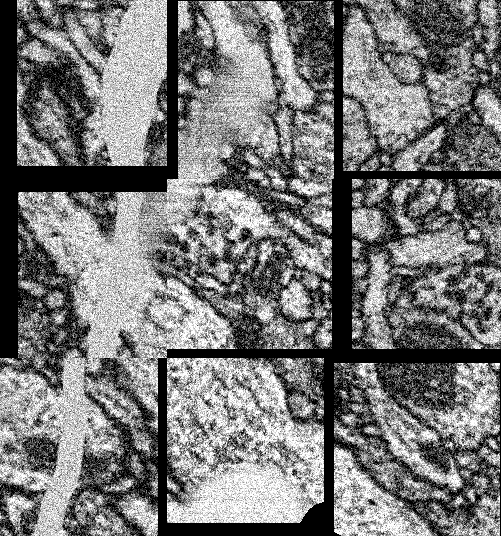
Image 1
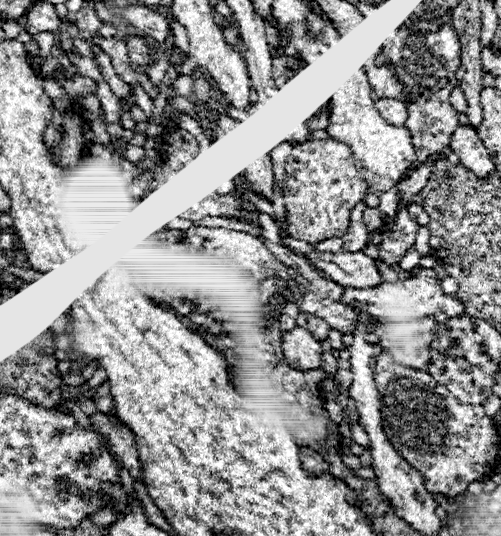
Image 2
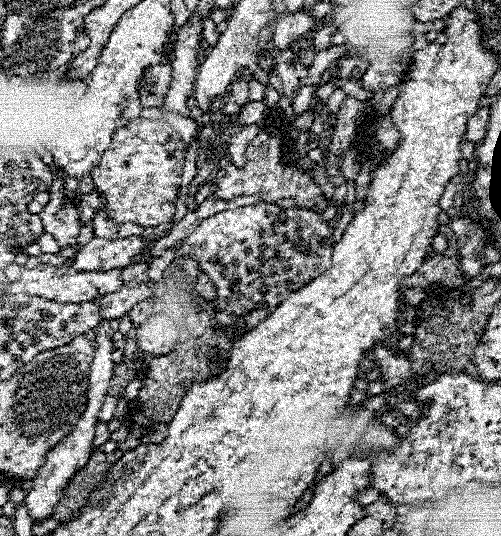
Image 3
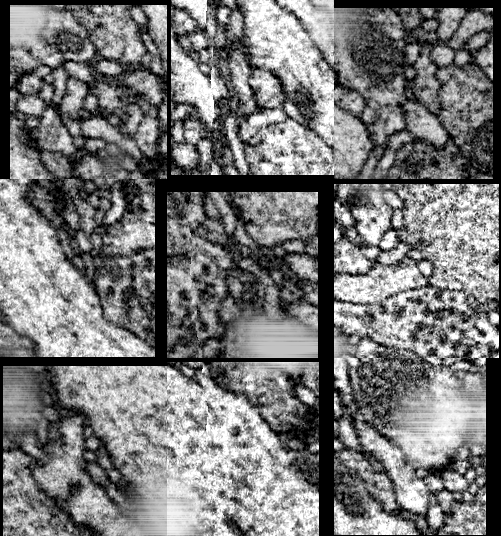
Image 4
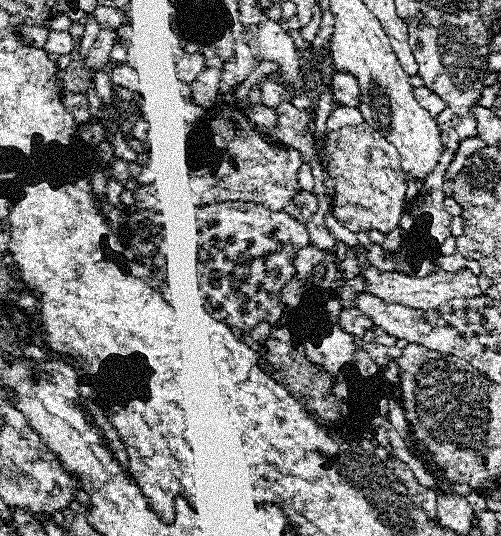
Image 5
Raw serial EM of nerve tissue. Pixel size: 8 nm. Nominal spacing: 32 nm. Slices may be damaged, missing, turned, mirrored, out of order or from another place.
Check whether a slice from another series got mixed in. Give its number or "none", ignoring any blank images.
none

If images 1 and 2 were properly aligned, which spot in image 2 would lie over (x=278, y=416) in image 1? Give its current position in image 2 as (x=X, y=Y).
(x=287, y=472)

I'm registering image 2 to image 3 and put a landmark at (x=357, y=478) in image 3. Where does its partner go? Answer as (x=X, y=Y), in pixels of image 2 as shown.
(x=106, y=498)

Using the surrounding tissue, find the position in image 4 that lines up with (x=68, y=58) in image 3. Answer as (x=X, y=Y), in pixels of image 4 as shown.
(x=342, y=63)

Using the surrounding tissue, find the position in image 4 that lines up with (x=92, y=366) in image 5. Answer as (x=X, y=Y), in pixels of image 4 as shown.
(x=99, y=421)

